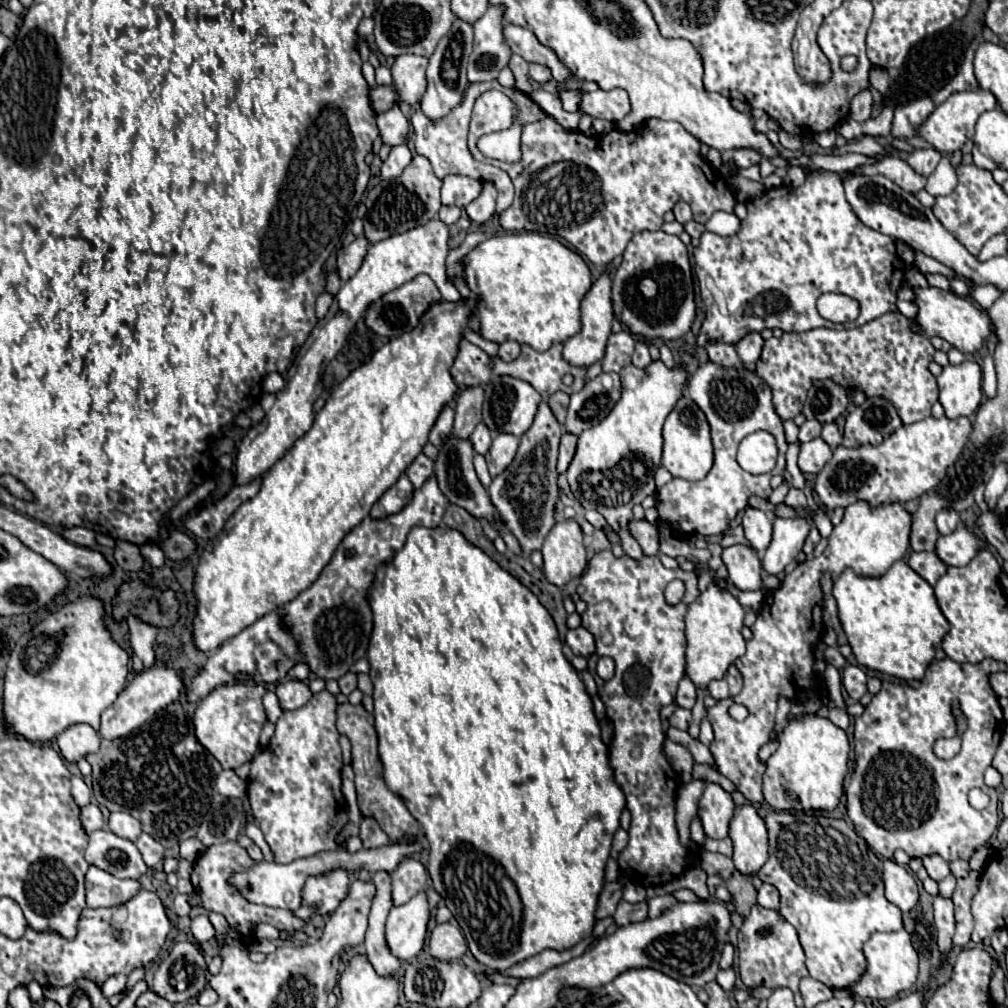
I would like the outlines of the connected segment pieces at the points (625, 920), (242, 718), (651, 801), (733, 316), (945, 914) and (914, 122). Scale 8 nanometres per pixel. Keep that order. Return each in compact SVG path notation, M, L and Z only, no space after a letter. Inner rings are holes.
M620 901L618 907L616 907L616 913L612 915L612 919L614 919L614 923L618 927L622 927L622 925L628 925L628 923L644 921L646 919L646 911L648 911L648 907L646 907L644 901L636 903L636 905L632 905L628 901Z
M234 683L214 689L198 703L194 715L196 739L220 761L224 769L236 769L244 765L258 749L260 731L266 723L266 713L262 707L264 691L266 689L256 683Z
M600 551L596 553L586 573L580 579L578 585L580 599L588 605L586 613L582 615L582 627L590 631L596 641L604 631L610 631L614 635L614 643L610 647L596 647L596 657L590 657L590 673L598 685L598 695L606 707L606 715L614 723L614 739L610 743L610 767L614 771L614 781L626 795L626 809L632 815L632 823L628 829L628 845L618 855L618 865L624 875L630 875L630 879L642 887L646 885L664 885L678 877L690 863L694 863L694 855L688 855L686 847L678 841L678 831L674 825L674 803L676 803L676 789L678 789L678 775L670 767L668 759L662 753L664 733L660 727L660 709L674 703L676 687L680 679L684 677L684 651L686 651L686 637L684 637L684 613L686 607L700 595L700 589L696 585L694 571L684 569L666 569L658 557L614 557L612 551ZM682 579L686 583L686 593L680 603L670 605L664 597L664 589L668 581ZM608 655L616 663L616 675L610 681L602 681L596 675L596 665L592 665L598 657ZM634 745L640 745L640 757L632 757L630 751Z
M810 173L800 187L782 185L768 189L764 195L746 203L748 217L742 219L740 233L734 237L718 237L704 231L700 245L694 247L694 271L700 285L700 297L706 309L698 345L706 345L708 337L730 345L736 345L746 333L762 329L782 331L810 331L814 327L830 329L854 329L888 313L898 311L898 287L904 281L904 261L894 253L894 241L864 223L852 213L846 203L842 179L836 173ZM824 293L844 293L860 303L860 317L854 323L836 325L820 317L816 301Z
M934 897L934 925L938 931L938 945L942 953L948 953L952 947L954 935L954 903L948 897Z
M918 97L894 109L892 137L912 137L916 127L934 111L934 101L930 97Z

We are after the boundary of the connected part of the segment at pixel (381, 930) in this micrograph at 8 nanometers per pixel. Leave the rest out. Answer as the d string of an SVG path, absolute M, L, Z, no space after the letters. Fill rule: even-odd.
M376 871L372 875L372 881L376 885L376 897L370 911L370 925L366 931L366 955L374 969L380 975L396 975L400 969L400 959L390 953L390 947L386 945L386 917L392 909L392 897L390 897L390 885L392 877L386 871Z

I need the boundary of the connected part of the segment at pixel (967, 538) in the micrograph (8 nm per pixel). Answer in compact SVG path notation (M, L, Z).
M958 527L950 535L944 535L936 543L936 555L946 563L946 565L968 565L978 551L986 549L986 541L968 531L966 527Z

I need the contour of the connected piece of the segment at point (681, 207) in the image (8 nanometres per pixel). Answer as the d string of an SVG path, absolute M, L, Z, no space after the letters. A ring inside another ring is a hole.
M678 201L676 205L674 205L674 215L676 215L676 221L678 223L688 223L690 219L692 219L692 211L690 211L690 205L686 203L686 201Z

